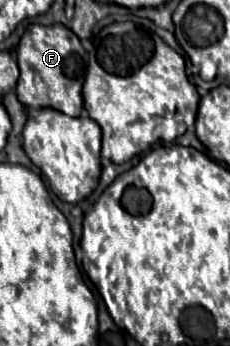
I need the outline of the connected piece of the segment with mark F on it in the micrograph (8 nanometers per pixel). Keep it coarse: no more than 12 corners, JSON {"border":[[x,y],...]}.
{"border":[[63,24],[25,30],[17,96],[83,110],[85,50]]}

